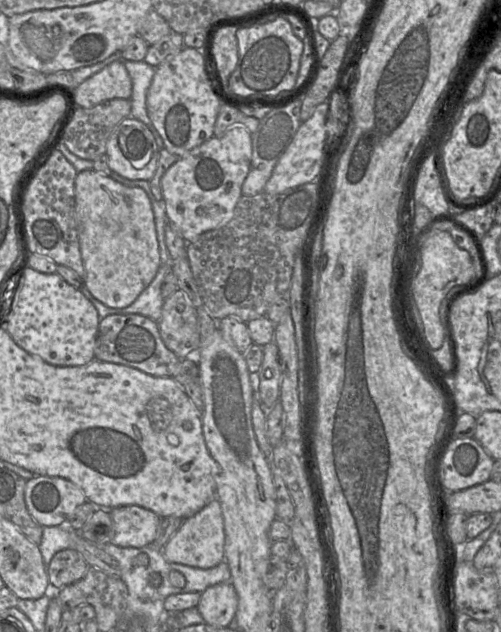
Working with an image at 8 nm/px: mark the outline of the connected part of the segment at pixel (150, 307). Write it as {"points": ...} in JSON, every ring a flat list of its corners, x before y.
{"points":[[162,264,151,283,137,299,125,308,110,308,97,300,86,287,79,287,84,296,96,308,100,320,113,314,140,314,151,320,158,321,162,314,164,300,161,295,161,287,166,274,171,272,169,264]]}

